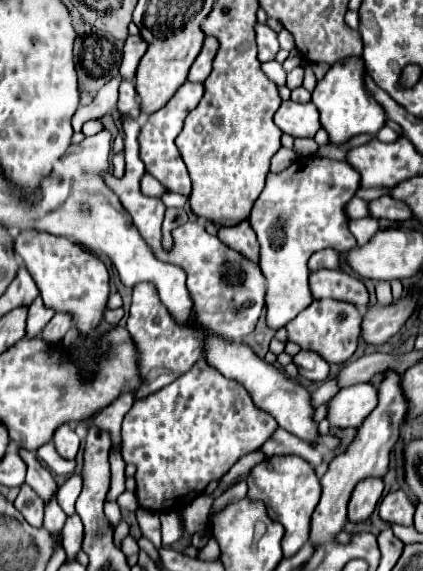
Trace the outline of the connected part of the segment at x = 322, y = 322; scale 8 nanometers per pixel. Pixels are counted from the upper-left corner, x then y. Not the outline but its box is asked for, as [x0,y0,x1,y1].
[285,299,361,363]

